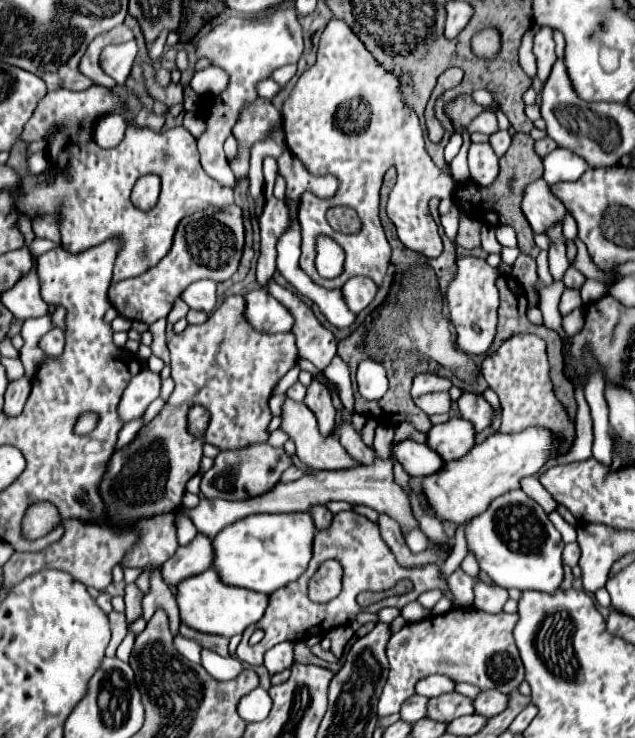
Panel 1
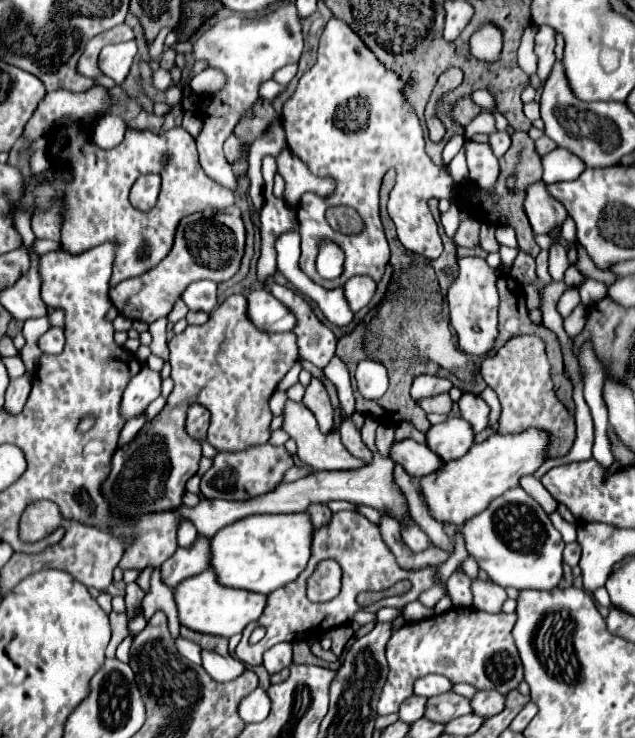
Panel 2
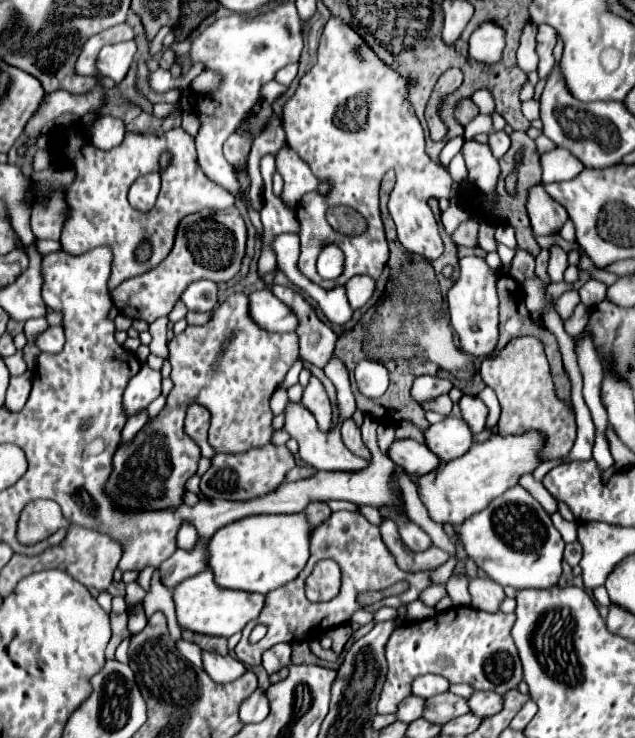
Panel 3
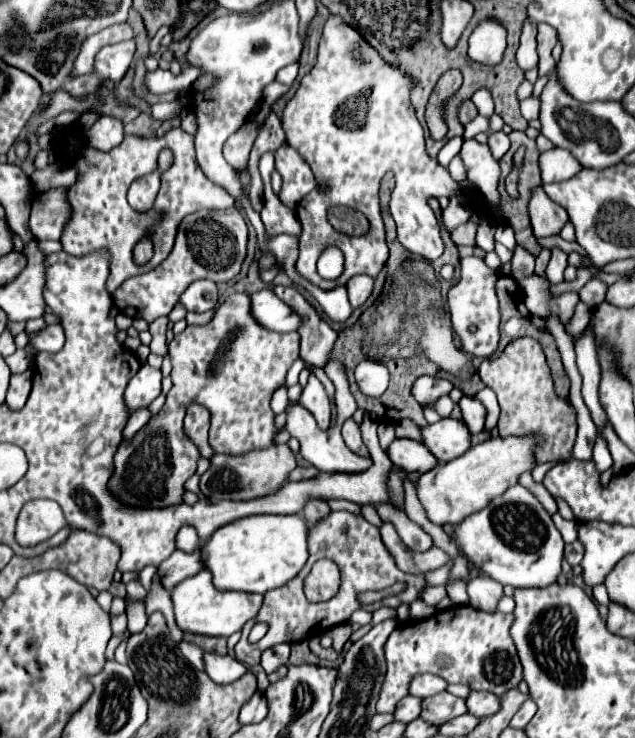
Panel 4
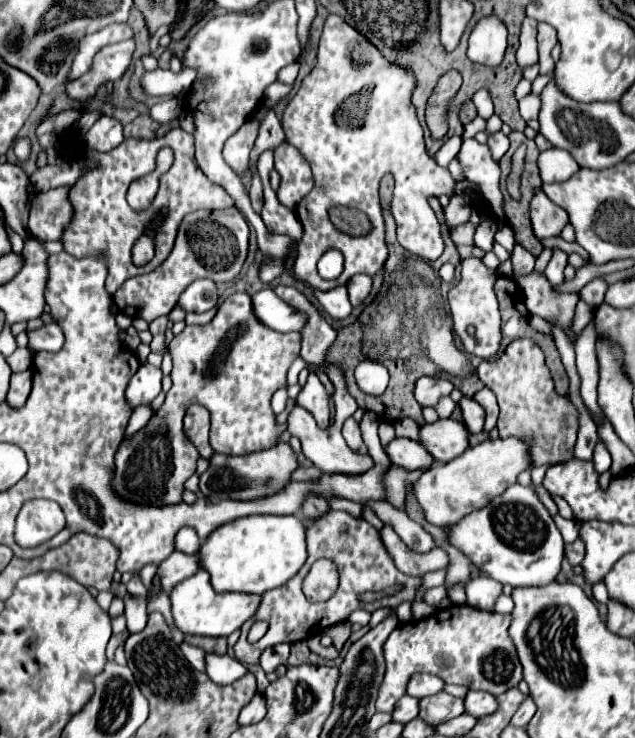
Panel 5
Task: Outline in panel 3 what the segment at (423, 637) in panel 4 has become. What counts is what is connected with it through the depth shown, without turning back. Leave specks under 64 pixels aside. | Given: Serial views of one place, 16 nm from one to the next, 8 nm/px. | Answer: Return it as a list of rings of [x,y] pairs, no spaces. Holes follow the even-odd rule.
[[[452,606],[444,612],[434,614],[432,618],[420,622],[404,622],[398,626],[386,644],[386,660],[388,660],[388,674],[386,682],[380,692],[378,700],[378,714],[394,714],[398,704],[410,696],[410,684],[416,676],[422,674],[438,674],[444,676],[450,684],[470,684],[474,690],[492,690],[496,694],[506,694],[508,690],[516,688],[522,682],[522,664],[510,636],[510,628],[514,624],[514,614],[502,612],[482,612],[472,606]]]

